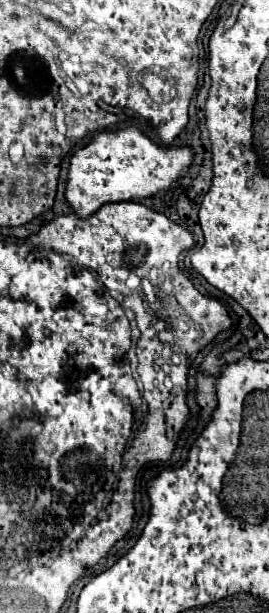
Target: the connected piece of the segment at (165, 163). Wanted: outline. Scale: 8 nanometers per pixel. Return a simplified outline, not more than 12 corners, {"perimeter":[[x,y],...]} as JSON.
{"perimeter":[[137,127],[97,133],[71,157],[79,217],[135,201],[189,169],[189,149]]}

